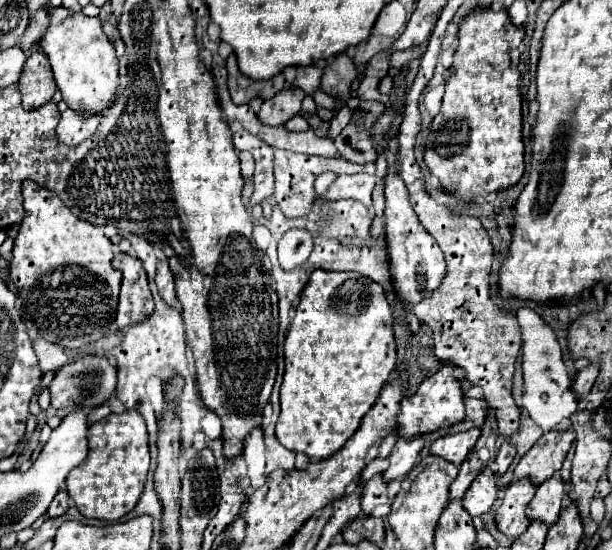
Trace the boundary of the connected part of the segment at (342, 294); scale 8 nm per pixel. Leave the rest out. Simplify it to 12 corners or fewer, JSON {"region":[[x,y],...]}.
{"region":[[315,270],[277,440],[325,460],[395,368],[385,290]]}

